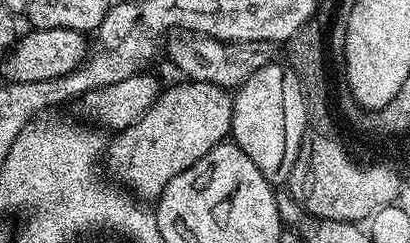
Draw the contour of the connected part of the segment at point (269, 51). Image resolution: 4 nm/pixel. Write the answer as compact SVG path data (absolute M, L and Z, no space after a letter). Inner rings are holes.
M192 32L174 34L168 40L170 60L183 72L186 80L208 82L227 90L237 90L252 74L275 63L275 45L268 42L232 42L217 40L211 36L199 36Z

